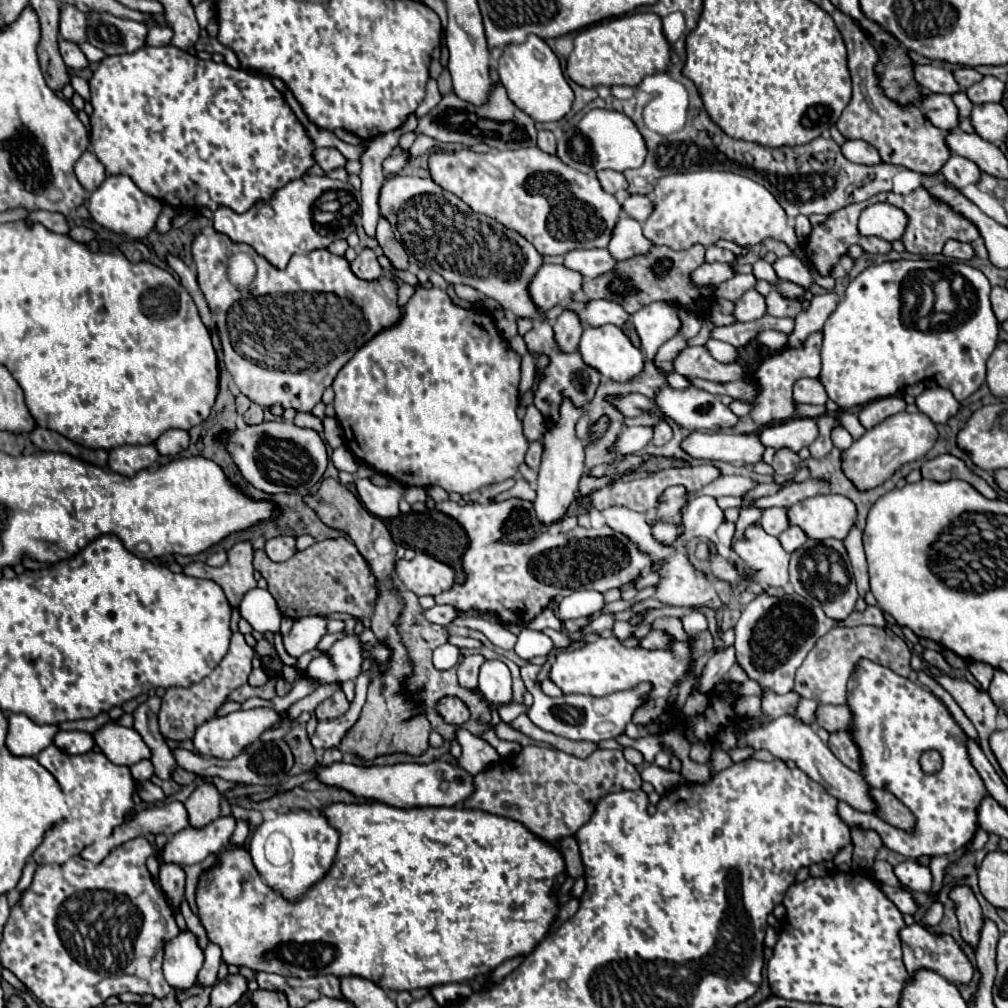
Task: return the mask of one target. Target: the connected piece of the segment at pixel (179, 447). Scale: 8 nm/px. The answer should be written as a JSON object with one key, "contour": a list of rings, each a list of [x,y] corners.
{"contour":[[[168,430],[158,438],[158,442],[154,446],[158,448],[160,454],[174,456],[174,454],[184,452],[188,448],[188,444],[190,444],[190,436],[186,430]]]}

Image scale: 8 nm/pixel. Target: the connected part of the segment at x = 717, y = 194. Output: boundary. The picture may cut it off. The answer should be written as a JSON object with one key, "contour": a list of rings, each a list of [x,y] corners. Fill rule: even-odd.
{"contour":[[[700,170],[700,172],[684,172],[684,174],[668,174],[658,178],[652,184],[652,214],[644,220],[642,232],[652,242],[652,246],[668,246],[672,250],[686,250],[694,244],[702,244],[704,248],[714,246],[718,240],[730,240],[740,248],[752,248],[766,238],[782,240],[792,250],[798,246],[794,226],[788,222],[782,206],[776,198],[758,182],[734,174],[734,172],[718,172],[718,170]]]}

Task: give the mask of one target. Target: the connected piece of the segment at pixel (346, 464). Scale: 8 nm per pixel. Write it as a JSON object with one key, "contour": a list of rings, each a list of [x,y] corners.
{"contour":[[[340,446],[334,450],[332,454],[332,464],[340,470],[340,472],[350,472],[354,474],[358,470],[358,460],[356,456],[346,448],[346,446]]]}

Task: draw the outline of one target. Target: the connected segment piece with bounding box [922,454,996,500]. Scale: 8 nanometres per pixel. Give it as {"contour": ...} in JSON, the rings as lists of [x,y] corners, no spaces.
{"contour":[[[942,454],[934,460],[924,462],[922,476],[928,478],[928,480],[936,480],[936,482],[946,482],[950,478],[958,478],[958,480],[964,480],[964,482],[972,484],[984,498],[990,498],[990,500],[996,498],[996,492],[982,478],[972,474],[970,468],[960,458],[950,456],[950,454]]]}

